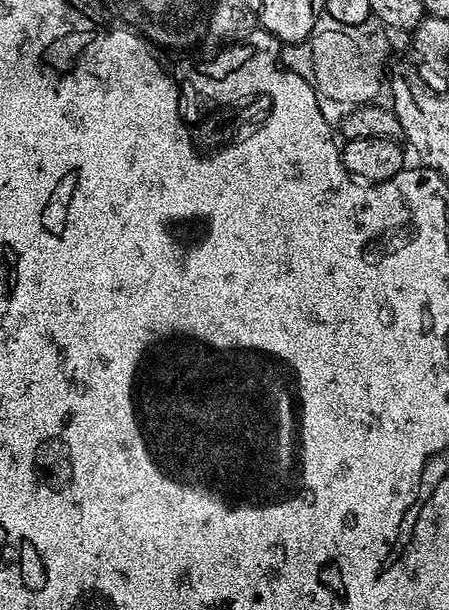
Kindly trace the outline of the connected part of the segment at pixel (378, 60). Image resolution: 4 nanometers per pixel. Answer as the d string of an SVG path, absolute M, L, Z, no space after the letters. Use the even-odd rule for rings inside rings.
M321 16L309 38L283 47L282 61L287 69L302 76L306 84L316 82L324 94L332 94L332 98L344 98L344 102L360 105L360 98L368 101L368 94L381 93L380 81L386 78L384 38L379 32L372 24L347 26L338 24L338 20L333 18Z

